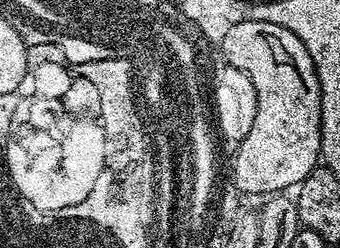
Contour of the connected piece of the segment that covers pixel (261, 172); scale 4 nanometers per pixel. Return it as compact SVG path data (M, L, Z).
M251 19L250 21L238 22L238 25L231 26L226 32L227 38L224 39L225 61L230 66L236 66L250 77L250 81L254 83L257 89L254 100L254 110L252 112L251 122L247 124L246 130L243 132L244 140L240 143L240 148L236 151L236 160L232 163L231 178L234 180L235 187L245 196L260 195L259 197L268 197L273 193L284 193L291 189L299 188L300 182L307 177L310 172L316 168L321 162L320 154L320 126L322 125L322 97L320 96L320 86L318 85L318 73L314 69L314 61L310 57L310 53L306 53L306 45L302 45L302 41L298 41L298 37L294 37L294 33L290 33L290 29L286 29L282 25L270 25L270 21L258 21Z

